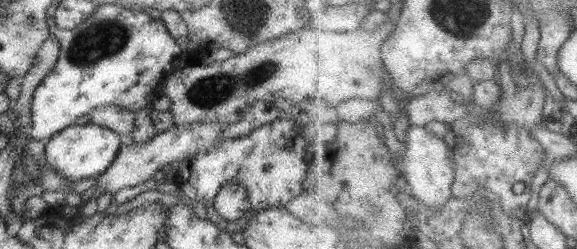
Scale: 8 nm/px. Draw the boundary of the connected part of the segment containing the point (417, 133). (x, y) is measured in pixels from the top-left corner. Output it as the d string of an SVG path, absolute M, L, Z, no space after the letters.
M411 124L407 137L407 151L405 152L403 173L407 175L410 191L416 198L429 207L443 207L454 196L454 183L458 171L453 150L446 138L427 131L423 126Z

